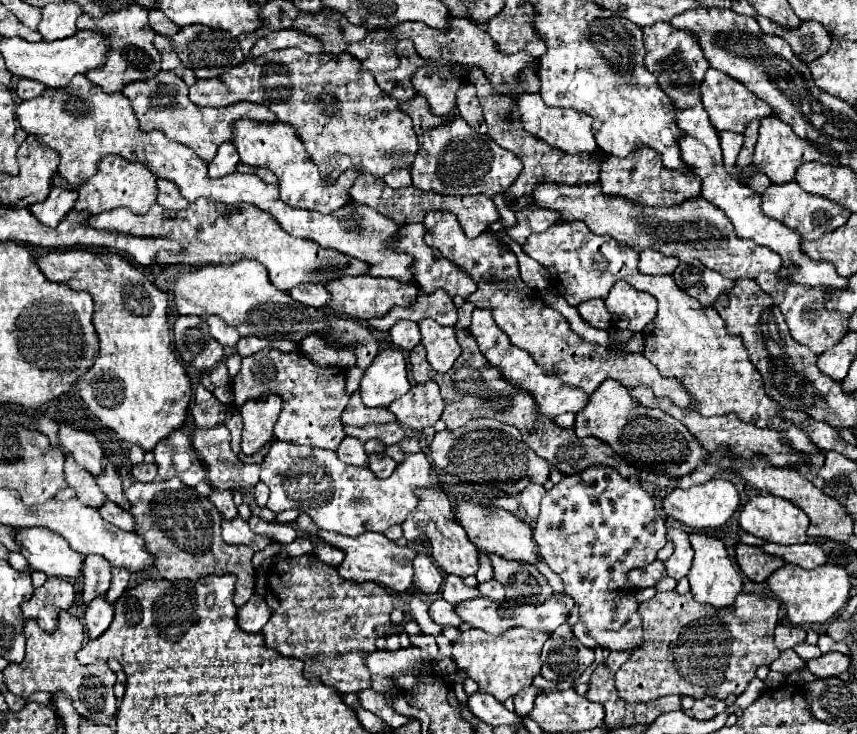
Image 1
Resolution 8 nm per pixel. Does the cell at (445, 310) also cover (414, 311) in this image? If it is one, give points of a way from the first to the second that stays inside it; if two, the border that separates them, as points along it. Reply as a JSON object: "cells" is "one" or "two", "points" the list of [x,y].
{"cells":"one","points":[[429,312]]}

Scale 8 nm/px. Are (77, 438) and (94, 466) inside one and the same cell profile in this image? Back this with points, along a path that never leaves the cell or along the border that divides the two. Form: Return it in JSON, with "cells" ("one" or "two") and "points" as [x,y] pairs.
{"cells":"one","points":[[80,453]]}

